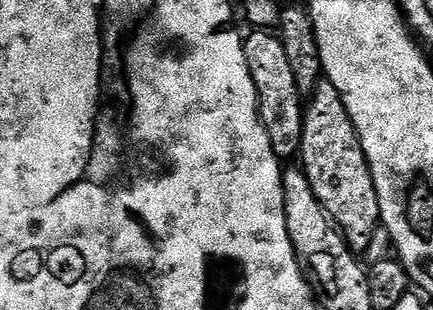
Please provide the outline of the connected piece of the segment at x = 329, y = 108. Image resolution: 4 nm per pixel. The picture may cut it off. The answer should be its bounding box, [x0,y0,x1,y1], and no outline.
[299,79,382,254]

